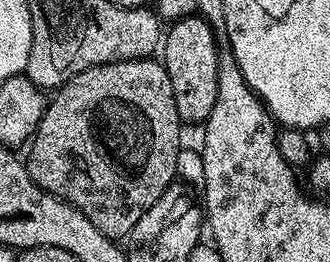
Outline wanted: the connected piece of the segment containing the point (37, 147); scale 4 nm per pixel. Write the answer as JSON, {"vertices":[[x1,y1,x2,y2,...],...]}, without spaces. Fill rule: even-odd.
{"vertices":[[149,57,94,65,62,84,47,100,44,116,27,148,26,166,39,187,83,213,106,237,120,241,177,178,180,130,178,105,174,105,174,89,163,62]]}

